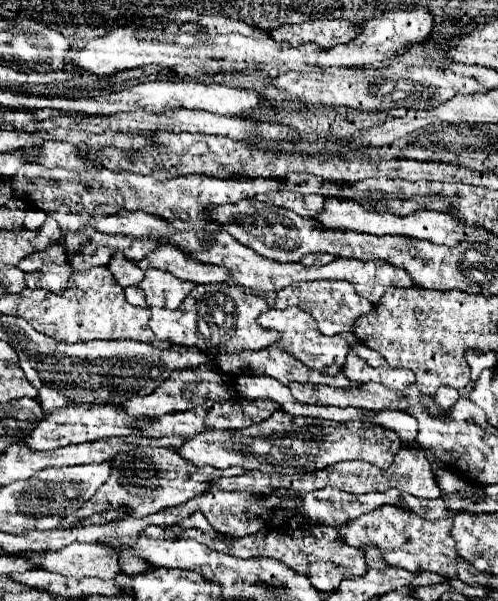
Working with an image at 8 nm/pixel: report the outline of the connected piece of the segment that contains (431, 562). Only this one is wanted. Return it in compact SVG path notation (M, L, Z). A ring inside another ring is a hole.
M384 504L374 512L362 514L360 518L338 526L338 532L346 544L358 548L360 552L366 552L368 546L376 546L382 554L382 560L388 566L396 566L408 572L436 572L454 578L460 576L456 565L468 563L454 548L454 538L450 538L450 524L452 520L422 520L420 516L414 516L414 512L406 512L404 508L392 508L390 504Z

